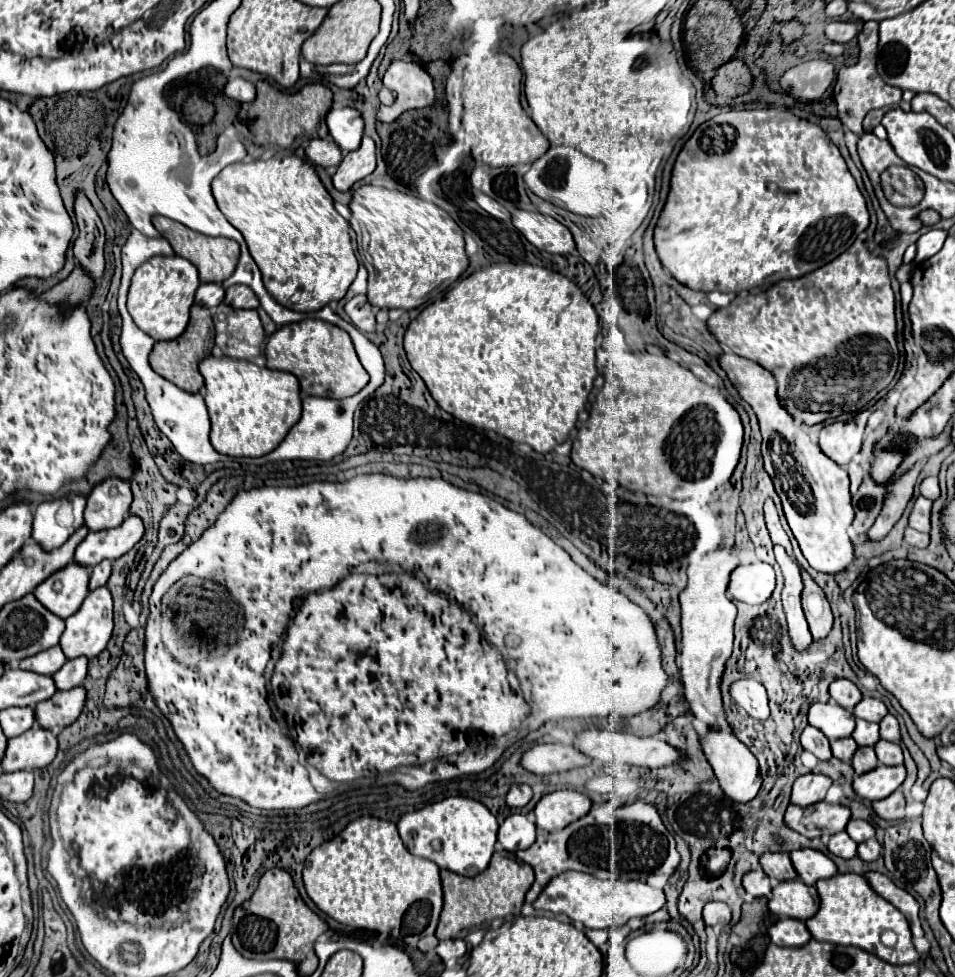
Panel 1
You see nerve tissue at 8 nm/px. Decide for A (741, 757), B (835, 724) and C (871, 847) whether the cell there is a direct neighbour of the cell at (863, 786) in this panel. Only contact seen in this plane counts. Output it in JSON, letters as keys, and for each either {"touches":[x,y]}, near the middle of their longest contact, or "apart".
{"A":"apart","B":"apart","C":"apart"}

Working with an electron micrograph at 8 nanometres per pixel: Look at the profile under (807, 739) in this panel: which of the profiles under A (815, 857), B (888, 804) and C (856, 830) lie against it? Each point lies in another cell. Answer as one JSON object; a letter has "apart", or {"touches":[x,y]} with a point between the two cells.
{"A":"apart","B":"apart","C":"apart"}

